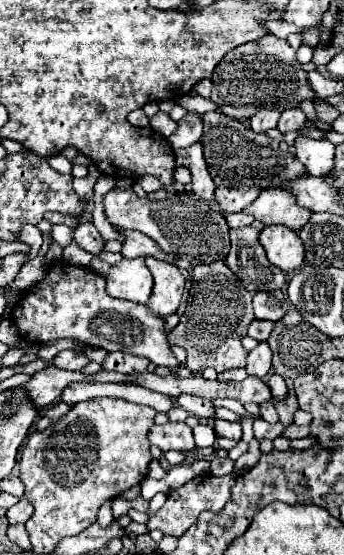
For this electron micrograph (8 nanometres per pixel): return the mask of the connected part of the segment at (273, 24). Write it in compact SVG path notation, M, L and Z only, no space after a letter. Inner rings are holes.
M283 20L263 21L262 25L279 39L285 39L289 34L302 33L304 31L295 24L285 24Z

